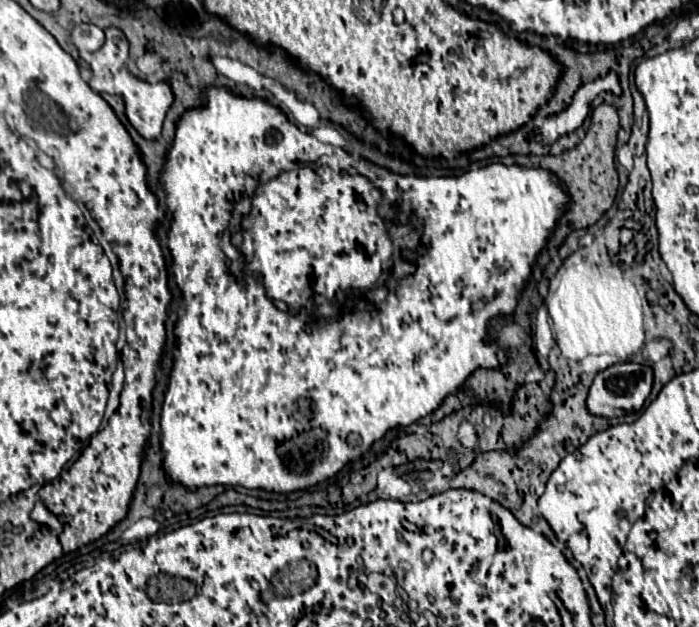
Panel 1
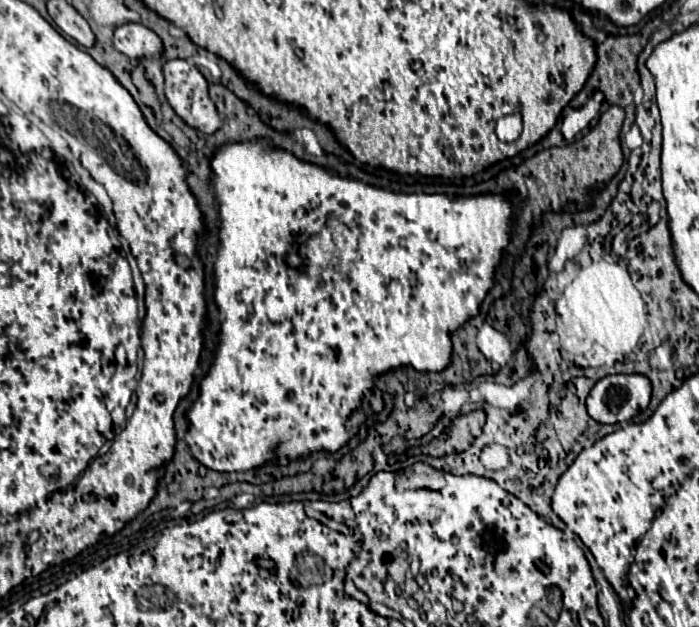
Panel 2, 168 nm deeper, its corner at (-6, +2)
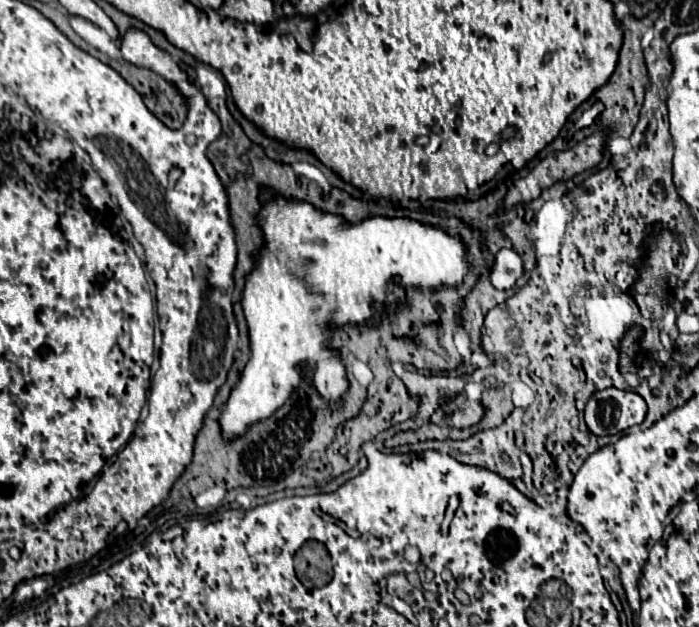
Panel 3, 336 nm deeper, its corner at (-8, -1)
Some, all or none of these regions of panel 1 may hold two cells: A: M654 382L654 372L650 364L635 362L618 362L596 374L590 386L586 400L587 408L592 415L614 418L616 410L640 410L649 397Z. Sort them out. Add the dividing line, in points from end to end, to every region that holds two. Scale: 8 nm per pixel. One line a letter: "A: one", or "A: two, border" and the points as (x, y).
A: one

